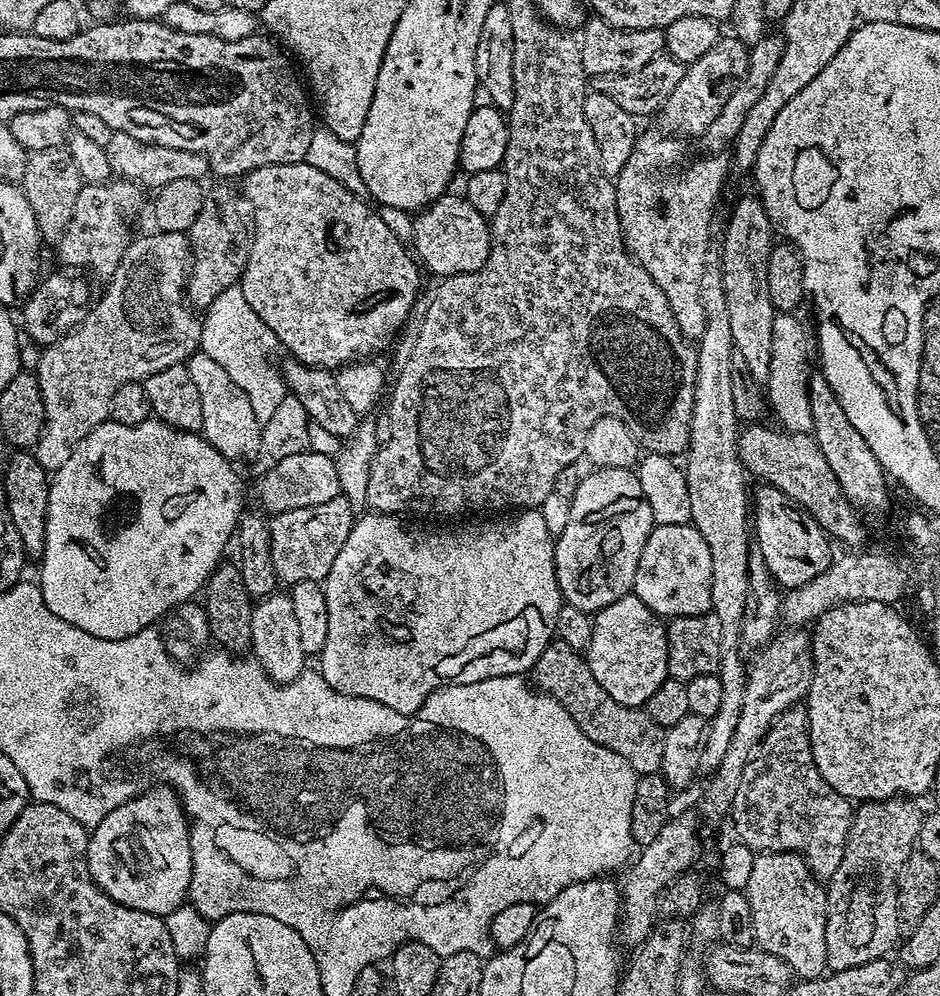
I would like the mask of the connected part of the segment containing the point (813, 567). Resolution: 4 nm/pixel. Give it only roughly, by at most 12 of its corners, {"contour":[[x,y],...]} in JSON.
{"contour":[[782,490],[752,494],[758,554],[781,589],[832,565],[823,526]]}

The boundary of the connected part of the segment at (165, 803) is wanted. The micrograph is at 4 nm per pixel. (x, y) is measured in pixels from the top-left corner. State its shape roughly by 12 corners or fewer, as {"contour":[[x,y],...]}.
{"contour":[[153,786],[95,825],[88,869],[161,918],[188,896],[188,817]]}

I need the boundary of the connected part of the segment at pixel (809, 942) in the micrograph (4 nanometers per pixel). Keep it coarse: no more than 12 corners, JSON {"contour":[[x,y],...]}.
{"contour":[[761,852],[756,944],[825,975],[828,893],[797,852]]}

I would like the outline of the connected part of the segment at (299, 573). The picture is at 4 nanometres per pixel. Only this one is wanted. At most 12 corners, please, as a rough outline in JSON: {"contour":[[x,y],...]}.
{"contour":[[353,505],[285,508],[267,521],[277,581],[323,582]]}

